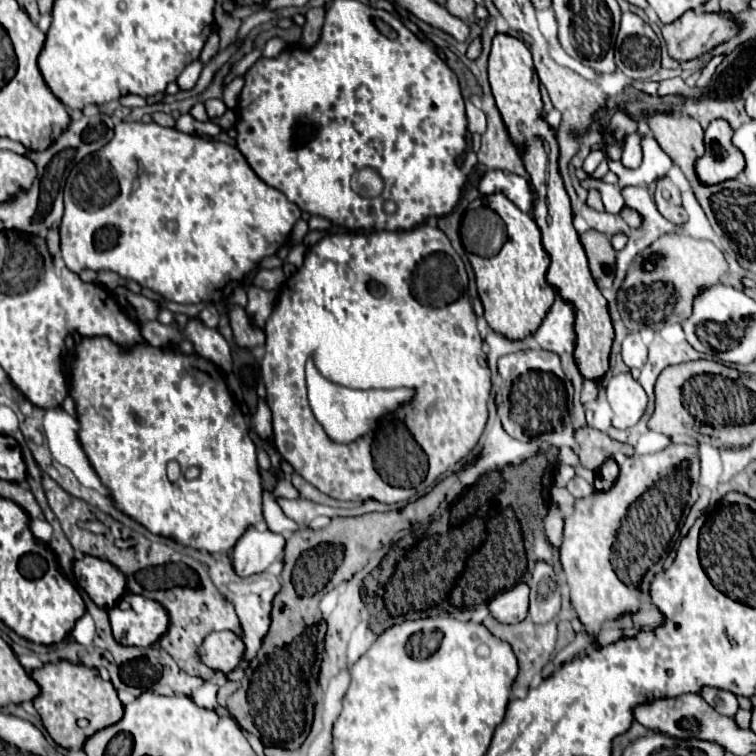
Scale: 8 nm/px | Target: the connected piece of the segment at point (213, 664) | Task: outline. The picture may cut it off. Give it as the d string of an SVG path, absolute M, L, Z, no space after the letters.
M215 631L203 639L199 661L215 671L229 673L241 661L245 645L233 631Z

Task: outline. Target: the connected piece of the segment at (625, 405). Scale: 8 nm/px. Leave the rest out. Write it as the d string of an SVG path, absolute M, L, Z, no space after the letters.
M619 373L611 377L607 385L607 401L613 409L613 427L629 429L637 425L647 409L647 393L631 373Z

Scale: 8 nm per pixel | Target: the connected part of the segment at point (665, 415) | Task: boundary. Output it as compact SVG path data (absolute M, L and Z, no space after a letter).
M689 361L689 363L679 363L679 365L669 365L667 369L663 369L663 373L659 375L659 379L657 379L657 385L655 385L655 397L657 397L657 401L655 401L655 413L653 413L653 417L649 419L649 429L653 429L653 431L657 431L657 433L663 433L663 435L667 435L667 437L683 437L683 435L709 435L709 437L717 437L719 433L717 431L713 431L713 429L709 429L709 427L703 427L703 425L699 425L695 419L693 419L693 415L683 407L683 403L681 403L681 389L683 389L683 385L691 379L691 377L695 377L695 375L723 375L723 377L727 377L727 373L735 373L735 369L731 369L731 367L725 367L725 365L721 365L721 363L715 363L715 361Z

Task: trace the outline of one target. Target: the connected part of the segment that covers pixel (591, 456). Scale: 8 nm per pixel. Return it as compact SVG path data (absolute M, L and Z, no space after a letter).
M583 427L575 433L575 451L581 459L581 465L595 471L599 469L599 465L603 465L603 461L607 461L607 457L613 457L613 453L621 451L623 455L631 457L633 455L633 447L625 445L625 443L617 443L615 439L611 439L609 435L591 429L591 427Z

